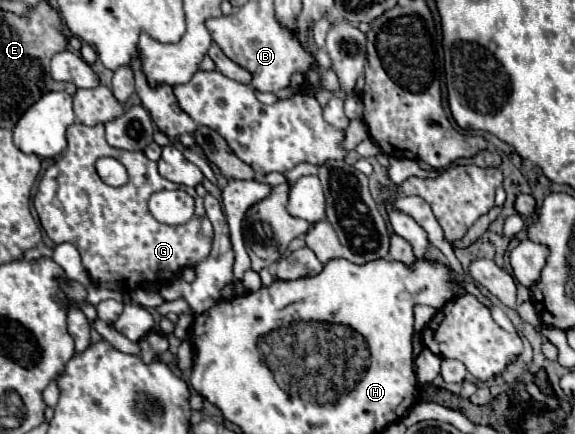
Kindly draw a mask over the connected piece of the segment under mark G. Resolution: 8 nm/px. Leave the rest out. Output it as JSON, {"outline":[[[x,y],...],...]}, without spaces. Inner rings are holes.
{"outline":[[[77,122],[77,124],[69,126],[67,128],[67,150],[63,152],[61,160],[56,160],[55,164],[46,170],[41,179],[38,185],[38,193],[33,200],[35,210],[39,214],[41,226],[45,226],[47,236],[55,244],[69,242],[79,250],[85,270],[89,272],[91,280],[101,288],[125,292],[125,290],[137,290],[145,284],[163,286],[163,284],[171,282],[185,266],[193,266],[193,264],[205,260],[205,256],[209,256],[209,244],[213,240],[213,228],[211,228],[211,224],[205,216],[203,198],[195,194],[194,188],[173,184],[169,180],[161,178],[159,172],[157,172],[157,164],[151,162],[143,152],[127,152],[127,150],[111,148],[105,140],[105,128],[101,124],[85,126],[85,124]],[[103,156],[113,156],[113,158],[121,160],[121,164],[125,164],[125,168],[129,172],[129,182],[125,186],[111,188],[111,186],[103,184],[103,180],[99,178],[99,174],[95,170],[95,162]],[[177,188],[189,192],[195,198],[195,214],[193,214],[191,222],[181,224],[181,226],[159,224],[149,214],[147,200],[153,192],[176,190]],[[45,218],[49,218],[49,222],[51,222],[49,226],[45,224]]]}

